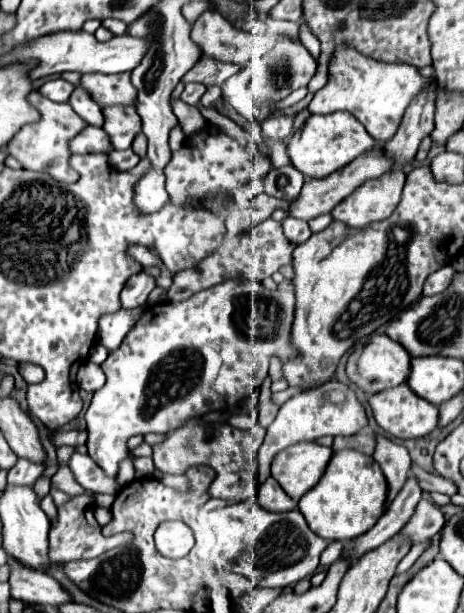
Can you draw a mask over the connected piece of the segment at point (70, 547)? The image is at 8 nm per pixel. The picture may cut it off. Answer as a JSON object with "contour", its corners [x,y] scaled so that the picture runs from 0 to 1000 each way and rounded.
{"contour":[[[177,806],[177,809],[159,809],[151,816],[151,822],[138,822],[134,829],[125,829],[125,848],[112,852],[108,861],[108,900],[103,900],[103,920],[91,927],[95,933],[103,933],[112,923],[121,920],[142,920],[155,914],[198,914],[203,907],[216,907],[220,900],[233,900],[237,894],[254,894],[254,887],[280,887],[280,874],[272,874],[272,868],[263,868],[263,874],[220,874],[216,868],[216,855],[203,845],[203,812],[198,806]]]}

